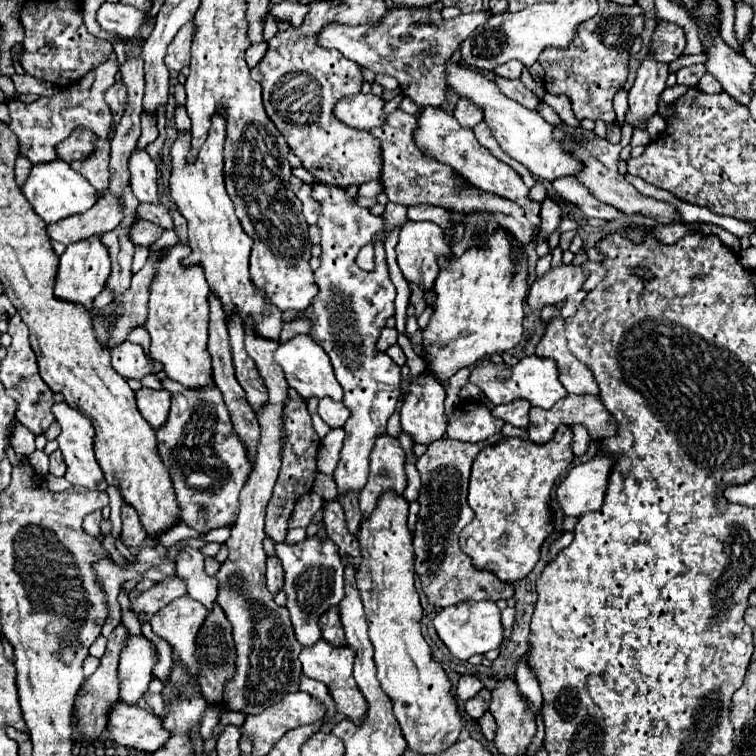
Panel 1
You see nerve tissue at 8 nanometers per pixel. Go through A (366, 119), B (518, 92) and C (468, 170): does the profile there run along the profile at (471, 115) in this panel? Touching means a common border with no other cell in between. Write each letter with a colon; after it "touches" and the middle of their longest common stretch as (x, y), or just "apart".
A: apart
B: apart
C: touches (459, 123)

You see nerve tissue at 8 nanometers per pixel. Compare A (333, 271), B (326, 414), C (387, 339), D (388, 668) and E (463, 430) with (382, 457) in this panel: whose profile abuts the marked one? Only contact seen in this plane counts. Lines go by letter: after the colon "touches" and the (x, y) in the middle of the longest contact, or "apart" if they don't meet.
A: touches (368, 460)
B: apart
C: apart
D: touches (380, 497)
E: apart

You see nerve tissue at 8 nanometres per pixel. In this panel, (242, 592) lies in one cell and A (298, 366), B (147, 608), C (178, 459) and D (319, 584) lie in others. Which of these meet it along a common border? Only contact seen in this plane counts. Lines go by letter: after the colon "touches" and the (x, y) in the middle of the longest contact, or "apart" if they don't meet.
A: touches (280, 366)
B: apart
C: touches (239, 494)
D: touches (292, 627)

